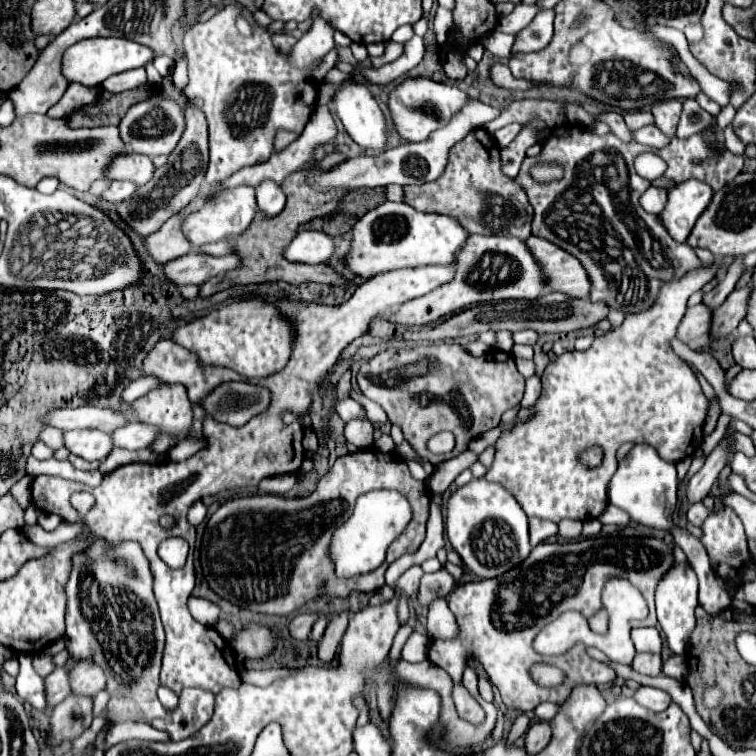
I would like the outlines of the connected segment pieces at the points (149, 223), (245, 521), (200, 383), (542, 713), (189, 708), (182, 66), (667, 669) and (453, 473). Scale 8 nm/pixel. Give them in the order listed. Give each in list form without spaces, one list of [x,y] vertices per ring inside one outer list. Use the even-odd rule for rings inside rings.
[[[185,103],[185,119],[187,119],[187,129],[179,145],[175,147],[175,151],[169,155],[169,161],[155,171],[153,181],[139,187],[137,197],[131,197],[129,201],[123,201],[117,205],[117,213],[123,217],[123,221],[129,223],[143,237],[155,233],[169,217],[173,217],[189,201],[193,201],[193,197],[197,195],[197,189],[203,183],[207,161],[209,161],[207,121],[205,121],[205,115],[189,103]]]
[[[359,449],[338,458],[331,473],[321,477],[317,489],[307,497],[253,495],[223,503],[207,521],[201,539],[201,567],[207,585],[233,605],[255,613],[289,615],[303,603],[313,601],[317,585],[325,581],[325,597],[347,597],[355,589],[377,591],[385,585],[385,569],[403,553],[415,553],[425,539],[425,523],[429,517],[430,494],[426,483],[413,479],[407,463],[379,449]],[[373,489],[395,489],[405,493],[411,503],[413,517],[405,531],[389,545],[385,563],[357,579],[337,579],[333,561],[327,555],[335,527],[343,525],[361,493]]]
[[[163,339],[161,343],[157,343],[157,345],[149,351],[149,357],[145,357],[143,369],[145,369],[147,375],[161,377],[161,379],[165,379],[165,381],[169,381],[169,383],[181,383],[181,385],[185,385],[187,395],[189,395],[189,399],[191,399],[193,403],[201,401],[201,393],[209,393],[209,389],[221,385],[223,381],[235,381],[235,379],[237,379],[237,381],[249,381],[249,377],[243,377],[243,375],[235,373],[233,369],[217,367],[217,365],[201,365],[201,363],[199,363],[199,357],[197,357],[193,351],[189,351],[189,349],[181,347],[181,345],[177,345],[177,343],[171,341],[171,339]]]
[[[541,703],[541,705],[535,709],[535,715],[537,715],[541,721],[551,721],[551,719],[559,713],[557,709],[561,709],[559,703]]]
[[[95,539],[85,551],[75,553],[73,559],[71,559],[71,575],[67,579],[65,593],[67,593],[67,633],[69,633],[69,637],[65,635],[67,647],[69,647],[71,653],[77,653],[79,659],[91,659],[93,657],[93,661],[97,661],[105,669],[107,691],[111,693],[111,701],[107,705],[109,721],[113,721],[113,723],[119,723],[119,721],[143,721],[143,723],[153,725],[159,731],[167,731],[173,741],[181,741],[181,739],[185,739],[189,735],[193,735],[197,729],[201,729],[209,721],[209,717],[213,715],[213,699],[215,699],[215,695],[211,691],[207,691],[207,689],[183,689],[179,697],[178,706],[173,711],[167,711],[157,699],[151,699],[151,673],[159,673],[159,669],[161,669],[161,653],[163,653],[163,645],[165,645],[165,633],[163,633],[163,625],[161,625],[161,619],[159,619],[157,601],[155,601],[155,595],[153,595],[153,573],[149,569],[149,559],[145,557],[145,553],[143,553],[143,549],[141,549],[141,545],[137,541],[121,541],[117,545],[111,545],[105,539]]]
[[[183,53],[179,59],[177,59],[177,65],[175,65],[175,71],[173,71],[173,81],[177,87],[185,87],[185,81],[187,81],[187,55]]]
[[[671,655],[665,663],[663,663],[663,675],[667,677],[675,677],[675,679],[685,679],[687,677],[687,665],[685,665],[685,659],[683,657],[677,657],[677,655]]]
[[[467,449],[467,451],[463,451],[459,457],[449,459],[449,461],[445,461],[445,463],[437,465],[435,471],[433,471],[433,475],[429,477],[429,491],[431,491],[431,493],[445,493],[447,487],[455,481],[455,477],[457,477],[463,469],[471,467],[477,459],[479,459],[477,453],[473,453],[473,451]]]

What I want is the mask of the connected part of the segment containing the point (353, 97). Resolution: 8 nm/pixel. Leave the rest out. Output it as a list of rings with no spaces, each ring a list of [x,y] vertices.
[[[349,83],[333,97],[333,109],[341,119],[351,139],[371,151],[381,151],[387,145],[387,121],[373,95],[365,85]]]

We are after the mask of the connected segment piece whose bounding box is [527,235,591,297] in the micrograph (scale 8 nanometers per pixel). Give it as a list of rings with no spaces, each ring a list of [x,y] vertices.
[[[535,235],[527,239],[527,245],[533,249],[533,255],[537,255],[537,261],[541,261],[553,291],[569,293],[569,297],[589,297],[591,279],[577,257]]]

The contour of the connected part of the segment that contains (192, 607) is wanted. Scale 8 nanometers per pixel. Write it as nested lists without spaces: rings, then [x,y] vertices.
[[[189,597],[189,611],[193,615],[195,621],[203,623],[203,625],[213,625],[219,617],[219,607],[213,605],[207,599],[199,599],[199,597]]]

